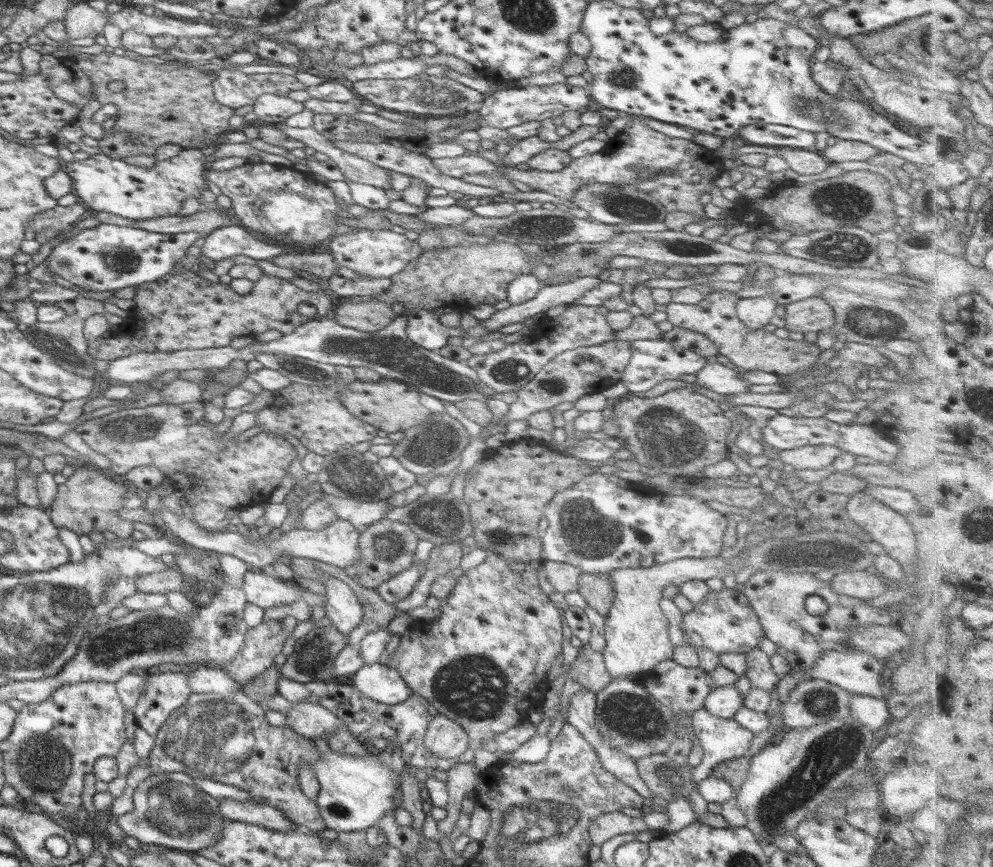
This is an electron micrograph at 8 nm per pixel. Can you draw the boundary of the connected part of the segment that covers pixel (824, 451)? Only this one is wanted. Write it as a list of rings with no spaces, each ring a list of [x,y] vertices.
[[[803,445],[794,449],[776,451],[779,465],[789,464],[793,470],[829,470],[841,450],[831,445]]]

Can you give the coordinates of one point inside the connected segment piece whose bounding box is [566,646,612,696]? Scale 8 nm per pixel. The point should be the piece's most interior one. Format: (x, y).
(588, 669)

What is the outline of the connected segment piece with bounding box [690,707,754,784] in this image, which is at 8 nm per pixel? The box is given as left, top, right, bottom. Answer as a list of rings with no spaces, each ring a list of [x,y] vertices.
[[[703,707],[695,710],[690,715],[690,718],[692,731],[695,733],[695,737],[699,740],[701,749],[703,749],[701,763],[691,770],[692,782],[694,784],[697,784],[701,780],[709,777],[719,762],[743,757],[748,753],[754,735],[749,732],[749,730],[745,730],[745,728],[736,724],[732,719],[723,720],[716,718],[709,714],[707,710],[704,710]]]

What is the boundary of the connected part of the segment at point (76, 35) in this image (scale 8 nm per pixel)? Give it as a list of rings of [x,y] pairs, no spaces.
[[[77,3],[63,12],[63,25],[67,41],[80,39],[85,36],[94,38],[102,34],[103,26],[107,23],[105,12],[95,11],[87,3]]]

